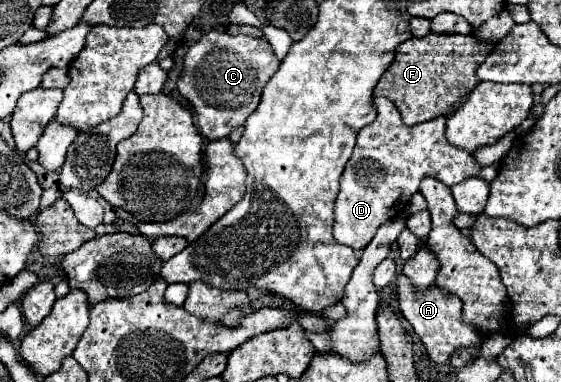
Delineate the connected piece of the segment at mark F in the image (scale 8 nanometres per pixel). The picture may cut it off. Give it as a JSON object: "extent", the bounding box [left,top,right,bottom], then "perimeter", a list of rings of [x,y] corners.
{"extent":[374,32,486,126],"perimeter":[[[430,32],[424,38],[410,38],[396,48],[392,64],[374,88],[374,96],[392,100],[408,126],[446,116],[452,104],[478,84],[476,68],[486,60],[486,56],[480,54],[482,48],[484,46],[472,42],[472,36],[462,34]]]}

